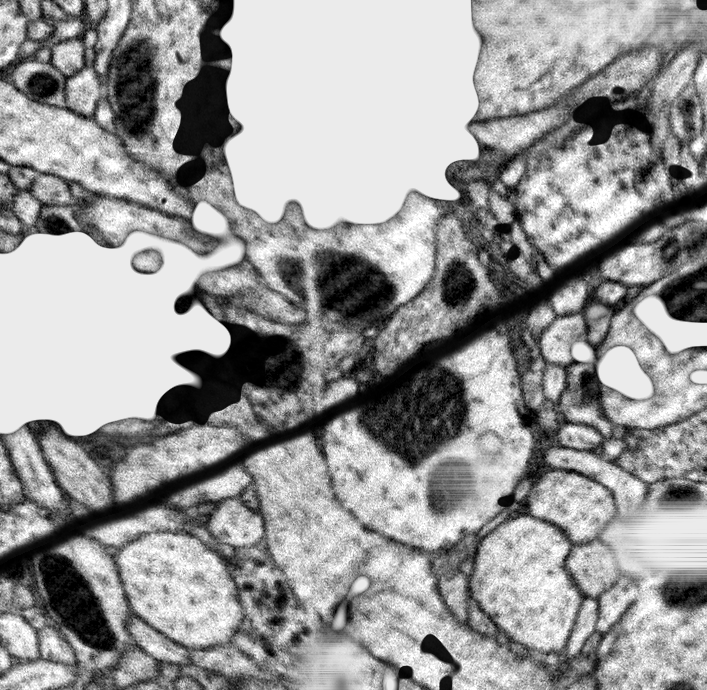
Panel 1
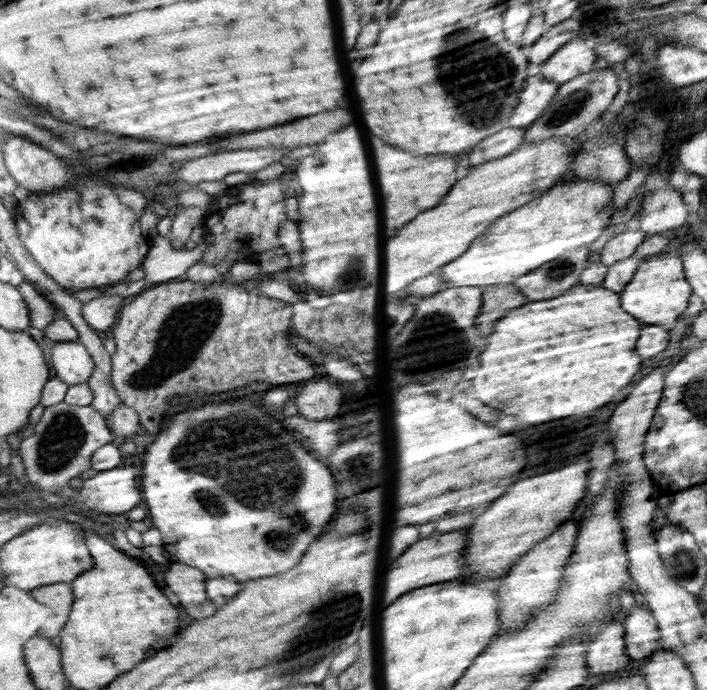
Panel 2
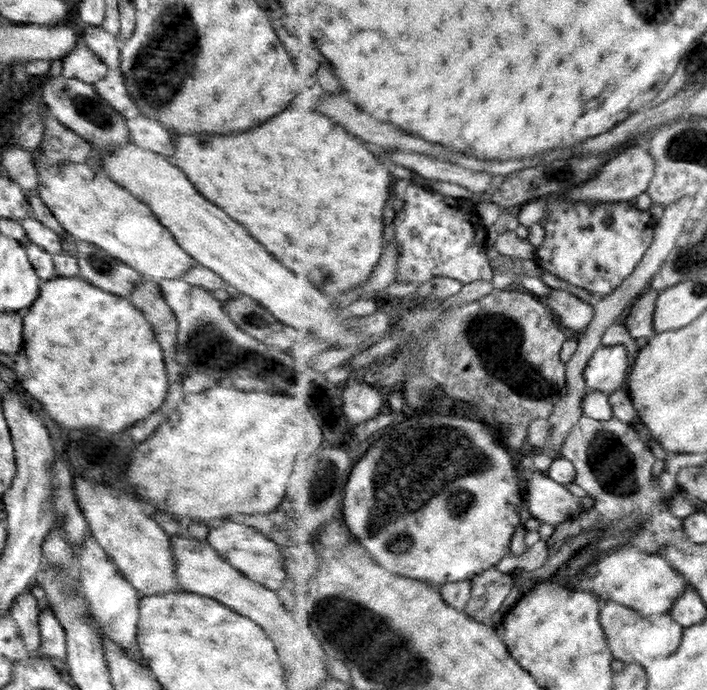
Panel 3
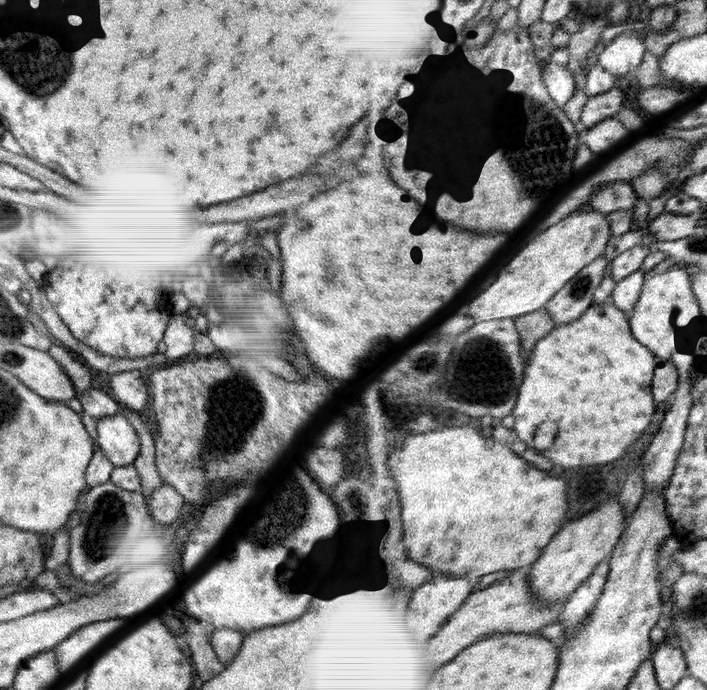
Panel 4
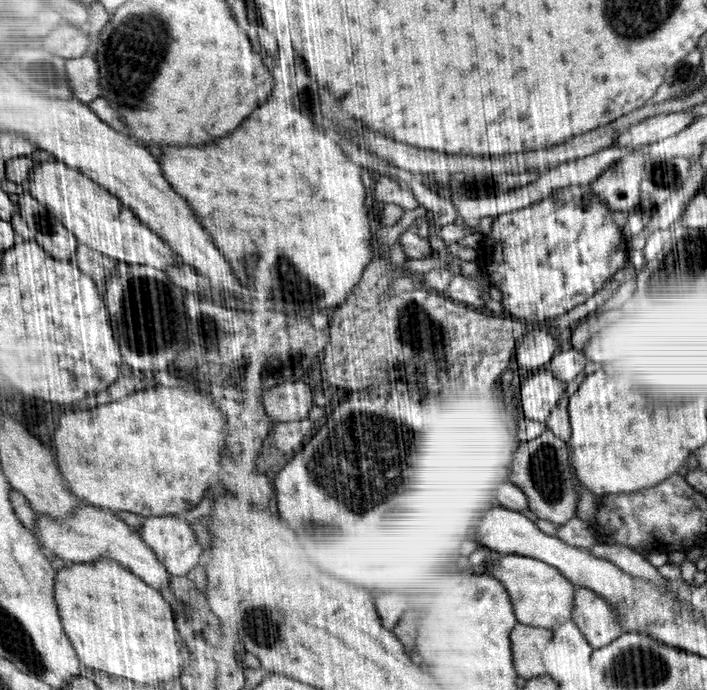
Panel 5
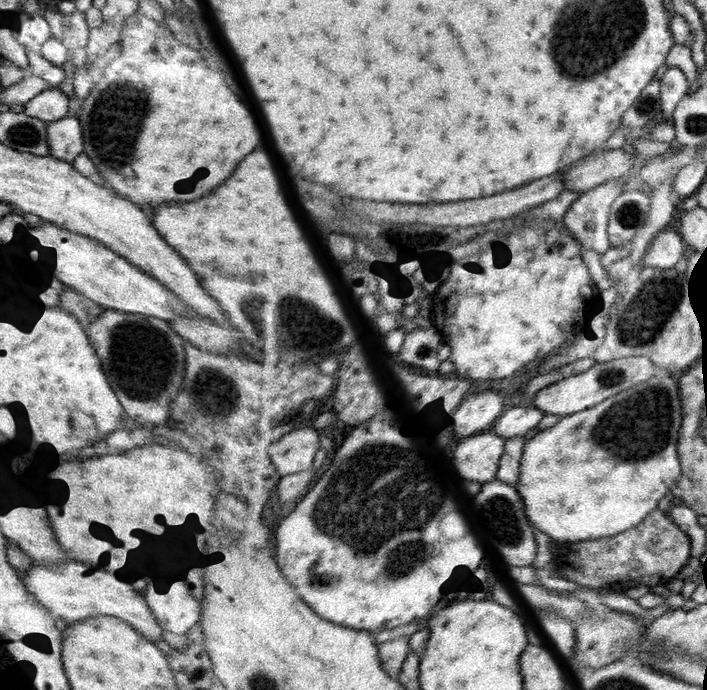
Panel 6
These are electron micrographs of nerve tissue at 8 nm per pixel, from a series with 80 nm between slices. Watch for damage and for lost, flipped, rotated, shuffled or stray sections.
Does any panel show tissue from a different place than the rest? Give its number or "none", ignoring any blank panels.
none

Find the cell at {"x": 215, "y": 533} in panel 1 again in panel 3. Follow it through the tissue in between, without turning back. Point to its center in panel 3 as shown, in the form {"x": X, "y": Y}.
{"x": 257, "y": 560}

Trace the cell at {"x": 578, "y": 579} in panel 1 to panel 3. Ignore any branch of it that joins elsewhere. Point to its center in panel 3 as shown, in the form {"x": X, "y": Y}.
{"x": 613, "y": 617}

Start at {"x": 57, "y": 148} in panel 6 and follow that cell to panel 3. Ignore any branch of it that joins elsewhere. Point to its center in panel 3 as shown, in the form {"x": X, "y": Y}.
{"x": 108, "y": 86}

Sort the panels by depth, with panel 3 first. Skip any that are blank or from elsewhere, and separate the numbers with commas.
3, 2, 4, 5, 6, 1

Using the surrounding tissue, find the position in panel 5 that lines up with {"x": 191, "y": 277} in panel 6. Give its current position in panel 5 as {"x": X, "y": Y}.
{"x": 194, "y": 231}

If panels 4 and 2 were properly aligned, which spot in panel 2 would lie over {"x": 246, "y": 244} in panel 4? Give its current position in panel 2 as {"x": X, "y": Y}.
{"x": 267, "y": 173}

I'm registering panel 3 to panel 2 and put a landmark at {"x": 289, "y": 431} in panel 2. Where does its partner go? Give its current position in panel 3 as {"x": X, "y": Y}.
{"x": 379, "y": 431}

